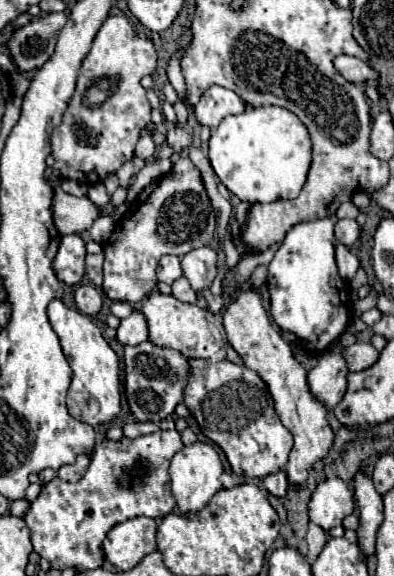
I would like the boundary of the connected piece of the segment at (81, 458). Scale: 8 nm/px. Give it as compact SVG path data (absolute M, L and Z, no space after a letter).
M78 455L76 463L58 469L58 477L62 481L80 481L84 477L84 471L88 471L88 463L90 463L88 455Z

